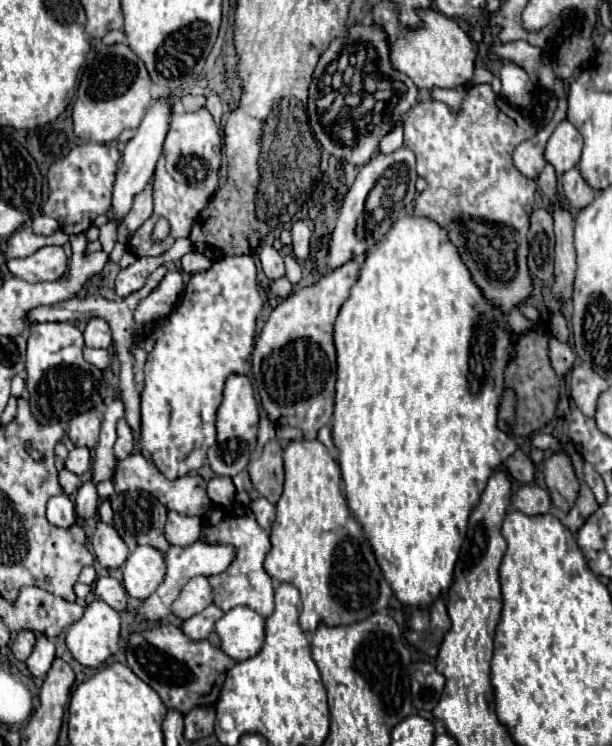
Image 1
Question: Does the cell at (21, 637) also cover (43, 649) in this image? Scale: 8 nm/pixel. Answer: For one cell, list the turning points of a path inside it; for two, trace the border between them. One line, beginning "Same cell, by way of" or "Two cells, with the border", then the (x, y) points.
Two cells, with the border (25, 661), (28, 660), (30, 654), (32, 653), (32, 650), (34, 649), (34, 644), (37, 640), (36, 634)

